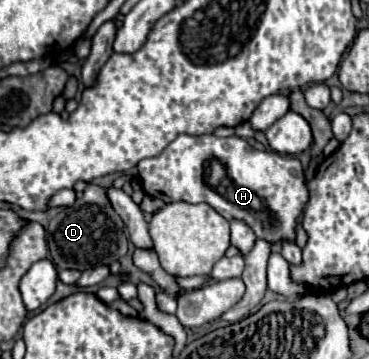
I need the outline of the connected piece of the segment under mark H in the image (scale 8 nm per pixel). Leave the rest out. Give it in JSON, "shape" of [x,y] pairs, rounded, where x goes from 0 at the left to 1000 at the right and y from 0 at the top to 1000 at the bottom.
{"shape":[[[480,376],[436,432],[377,448],[371,471],[398,543],[442,565],[561,565],[621,616],[664,616],[696,660],[734,677],[756,666],[799,671],[799,610],[837,554],[810,443],[740,421],[696,421],[637,376]]]}

